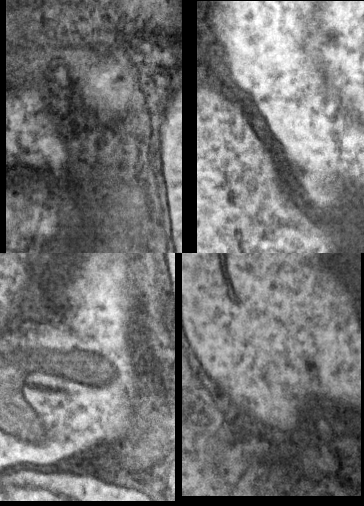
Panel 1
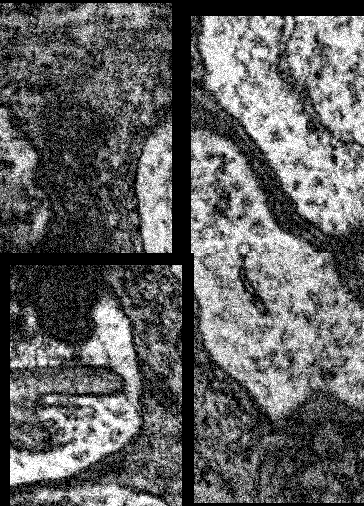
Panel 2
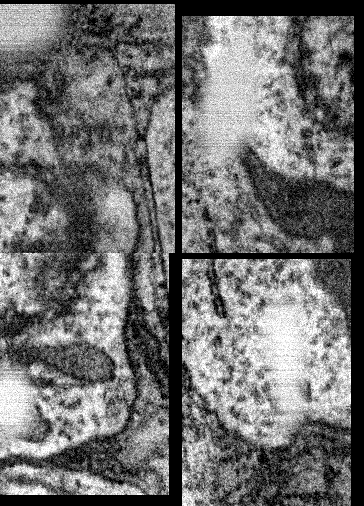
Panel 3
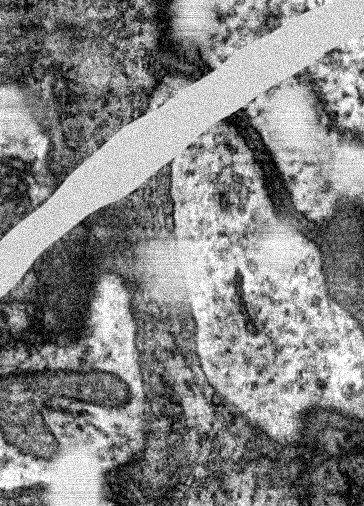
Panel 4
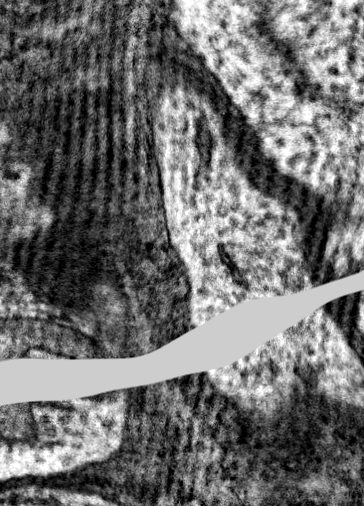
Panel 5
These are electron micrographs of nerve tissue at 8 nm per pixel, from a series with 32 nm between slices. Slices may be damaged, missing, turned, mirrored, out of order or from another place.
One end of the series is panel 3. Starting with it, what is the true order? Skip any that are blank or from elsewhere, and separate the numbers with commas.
3, 1, 4, 2, 5

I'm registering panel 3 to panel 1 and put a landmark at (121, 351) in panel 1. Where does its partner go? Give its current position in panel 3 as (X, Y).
(115, 344)

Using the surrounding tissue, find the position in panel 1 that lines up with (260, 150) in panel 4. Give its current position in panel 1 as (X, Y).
(267, 140)

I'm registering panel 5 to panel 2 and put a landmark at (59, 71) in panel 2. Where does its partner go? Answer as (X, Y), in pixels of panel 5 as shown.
(69, 47)

